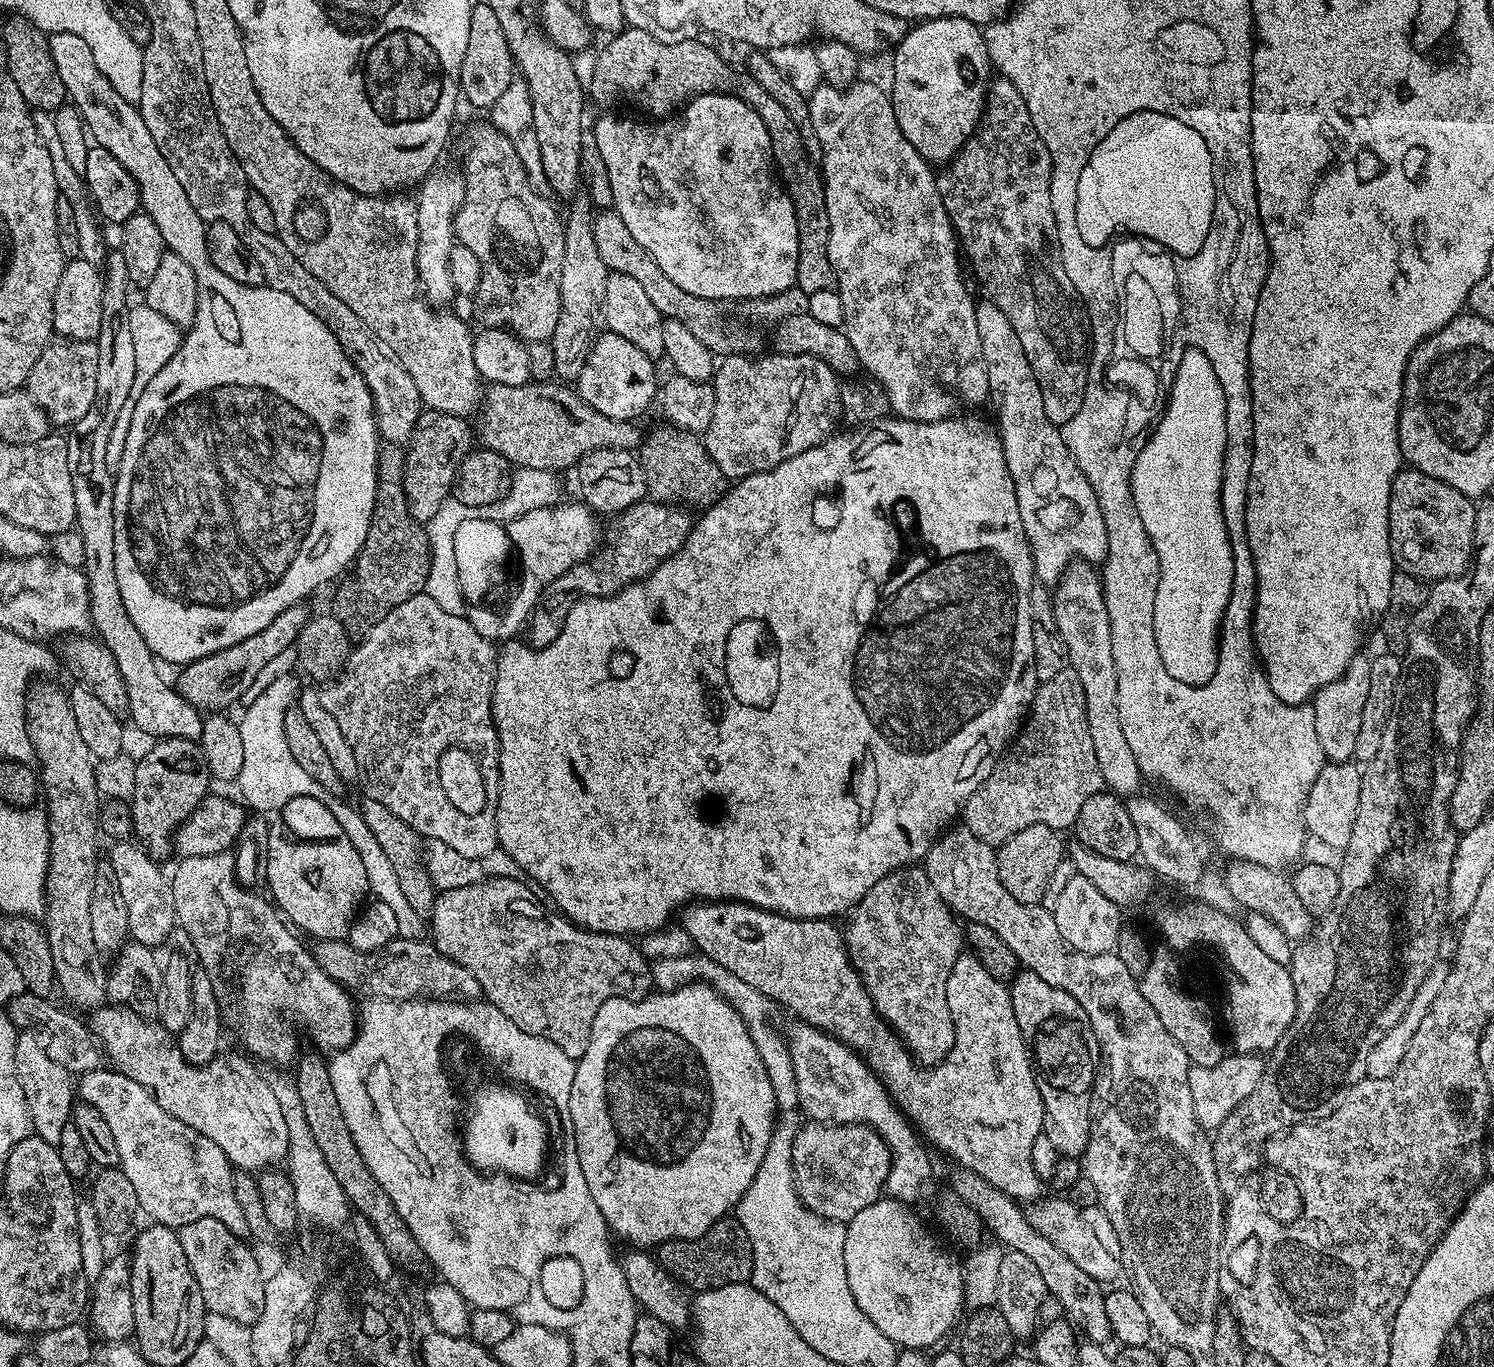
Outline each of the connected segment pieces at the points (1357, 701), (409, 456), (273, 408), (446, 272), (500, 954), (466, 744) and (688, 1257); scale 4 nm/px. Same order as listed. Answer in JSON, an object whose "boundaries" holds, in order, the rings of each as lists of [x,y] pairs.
{"boundaries":[[[[1358,654],[1344,667],[1344,672],[1325,688],[1320,688],[1310,701],[1314,714],[1314,730],[1318,730],[1325,757],[1332,762],[1348,762],[1354,757],[1354,741],[1358,739],[1358,726],[1362,726],[1362,710],[1366,707],[1366,693],[1370,690],[1372,660]]],[[[428,410],[421,415],[416,431],[411,440],[407,441],[404,453],[404,493],[410,514],[422,525],[427,525],[449,499],[456,480],[456,469],[473,447],[474,432],[468,429],[468,423],[467,419],[459,416]]],[[[74,30],[51,33],[48,45],[58,66],[58,74],[68,91],[68,100],[80,112],[91,139],[99,147],[110,150],[110,154],[114,154],[114,158],[118,158],[118,162],[122,162],[122,166],[130,170],[138,189],[138,204],[143,215],[152,220],[158,234],[162,234],[165,249],[182,258],[193,270],[198,282],[198,310],[194,322],[183,333],[180,349],[176,351],[174,358],[170,358],[170,362],[166,362],[166,366],[162,366],[162,370],[158,370],[158,374],[139,389],[130,408],[132,417],[128,420],[128,433],[124,436],[120,465],[115,465],[114,468],[114,566],[118,570],[118,590],[122,590],[126,614],[130,614],[130,622],[138,626],[138,634],[142,634],[153,656],[163,663],[165,660],[166,663],[177,666],[192,664],[203,656],[234,646],[266,630],[266,626],[270,626],[286,609],[307,601],[307,596],[315,588],[334,579],[347,564],[349,567],[355,561],[366,542],[366,534],[372,524],[372,511],[376,505],[378,429],[372,395],[338,338],[334,338],[331,330],[317,316],[310,314],[310,310],[306,310],[306,306],[302,306],[298,298],[290,298],[290,294],[267,286],[256,287],[234,282],[234,278],[226,278],[226,274],[222,274],[222,270],[218,270],[218,266],[210,262],[205,220],[200,217],[198,210],[194,210],[194,206],[190,206],[190,198],[186,198],[182,182],[178,182],[174,170],[170,170],[170,162],[162,158],[162,150],[158,150],[154,138],[150,138],[150,130],[146,130],[146,122],[139,107],[133,101],[122,98],[118,90],[114,90],[106,74],[98,70],[90,46],[86,46],[86,42],[78,38]]],[[[432,174],[419,185],[417,201],[418,216],[418,254],[416,255],[416,279],[425,300],[433,306],[448,306],[458,293],[452,277],[450,263],[456,240],[456,212],[464,201],[464,183],[456,175],[436,176]]],[[[494,878],[474,886],[458,886],[458,890],[440,892],[430,913],[430,940],[446,958],[474,974],[483,999],[502,1010],[518,1030],[554,1042],[562,1054],[578,1062],[582,1054],[586,1054],[594,1018],[607,1000],[613,1000],[615,996],[642,1000],[653,991],[650,964],[644,961],[643,954],[632,945],[635,943],[631,939],[589,932],[560,914],[548,917],[532,901],[524,883],[523,879]]],[[[426,594],[406,598],[398,606],[394,606],[380,619],[376,625],[368,629],[360,644],[348,653],[348,662],[344,671],[327,685],[328,689],[320,692],[322,702],[334,719],[338,721],[350,750],[354,750],[356,765],[360,767],[359,783],[364,783],[364,796],[374,802],[382,802],[390,814],[402,818],[406,826],[420,833],[421,837],[446,842],[450,850],[458,850],[458,854],[466,854],[466,858],[482,858],[486,854],[497,851],[496,842],[496,803],[500,797],[500,743],[496,737],[496,726],[492,722],[492,686],[490,677],[494,672],[493,641],[482,638],[478,630],[469,622],[467,615],[455,616],[446,614],[434,598]]],[[[734,1218],[714,1222],[706,1234],[693,1240],[667,1240],[655,1249],[654,1258],[677,1284],[685,1289],[693,1288],[696,1294],[718,1290],[722,1286],[747,1284],[752,1279],[750,1238]]]]}

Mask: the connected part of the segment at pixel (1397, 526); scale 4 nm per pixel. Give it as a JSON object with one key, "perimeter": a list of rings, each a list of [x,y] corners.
{"perimeter":[[[1408,466],[1397,472],[1390,486],[1388,502],[1388,537],[1390,550],[1397,561],[1400,560],[1405,569],[1428,582],[1449,580],[1451,576],[1463,576],[1474,556],[1472,538],[1474,536],[1474,518],[1476,504],[1473,497],[1463,496],[1454,486],[1446,486],[1438,478],[1430,478],[1430,474],[1417,472]]]}

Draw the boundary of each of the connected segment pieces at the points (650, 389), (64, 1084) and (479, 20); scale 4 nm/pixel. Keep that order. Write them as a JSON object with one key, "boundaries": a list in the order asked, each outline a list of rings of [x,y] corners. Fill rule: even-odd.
{"boundaries":[[[[601,331],[578,377],[580,396],[584,399],[581,401],[598,414],[606,414],[606,418],[635,421],[635,416],[642,415],[658,396],[656,368],[652,364],[655,364],[653,357],[638,350],[634,342],[626,342],[626,338],[613,332]]],[[[20,1034],[16,1037],[14,1062],[16,1063],[16,1077],[22,1086],[22,1094],[26,1098],[31,1131],[46,1142],[59,1145],[62,1132],[66,1130],[66,1126],[72,1119],[73,1073],[58,1066],[58,1062],[52,1061],[46,1055],[46,1050],[42,1050],[42,1046],[38,1046],[38,1042],[34,1042],[34,1038],[27,1034]]],[[[486,2],[473,3],[470,14],[470,42],[466,42],[466,54],[462,58],[462,70],[460,71],[460,91],[463,99],[468,99],[476,108],[491,109],[498,102],[498,98],[502,98],[502,94],[506,94],[513,79],[512,51],[508,45],[506,34],[502,34],[502,22],[498,22],[498,14],[494,14],[494,10],[490,10],[490,6]]]]}

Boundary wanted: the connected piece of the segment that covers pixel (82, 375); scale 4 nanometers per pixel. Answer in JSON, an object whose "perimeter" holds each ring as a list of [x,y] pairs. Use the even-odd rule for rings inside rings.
{"perimeter":[[[51,339],[26,374],[26,390],[56,427],[72,426],[90,410],[98,384],[98,348],[95,341]]]}

